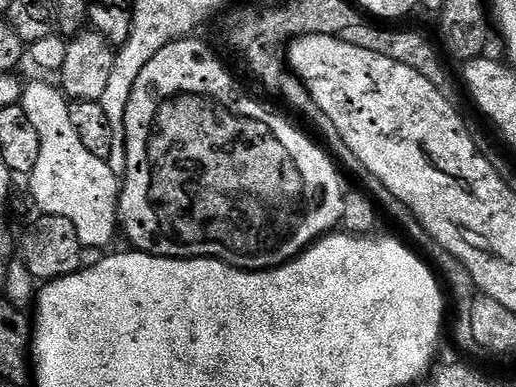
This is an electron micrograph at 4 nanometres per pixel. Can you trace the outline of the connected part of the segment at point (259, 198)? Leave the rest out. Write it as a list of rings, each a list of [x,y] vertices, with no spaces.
[[[190,35],[181,38],[179,41],[172,41],[167,47],[163,47],[163,51],[159,51],[159,55],[155,55],[155,59],[151,59],[151,63],[147,63],[147,67],[143,67],[143,71],[139,71],[139,79],[135,79],[135,87],[131,91],[131,103],[128,104],[128,113],[125,116],[125,131],[123,140],[125,140],[125,171],[123,180],[120,182],[121,195],[119,198],[119,225],[123,230],[123,237],[130,241],[134,250],[142,253],[149,253],[152,257],[176,257],[178,259],[188,259],[191,257],[210,257],[216,261],[222,261],[228,265],[234,265],[236,269],[278,269],[281,265],[293,260],[305,252],[309,246],[314,245],[322,237],[334,232],[344,222],[345,219],[345,194],[346,186],[341,186],[342,170],[335,164],[334,158],[328,152],[326,154],[307,134],[301,129],[296,129],[291,122],[285,117],[280,117],[277,113],[272,113],[265,105],[260,105],[253,97],[248,97],[241,90],[241,85],[235,78],[229,74],[229,69],[204,45],[201,41],[196,41],[196,36]]]

